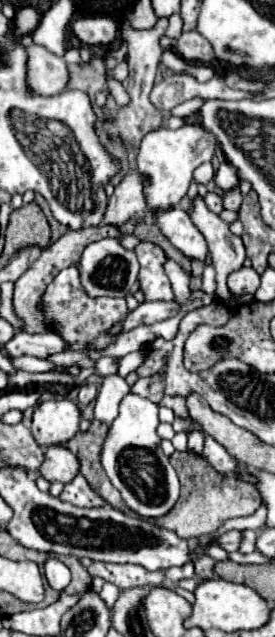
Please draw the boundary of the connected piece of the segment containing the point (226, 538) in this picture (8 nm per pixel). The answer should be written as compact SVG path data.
M230 530L230 532L226 532L226 534L222 534L218 540L214 540L214 542L202 542L200 544L200 548L202 550L206 550L210 544L218 544L218 546L222 546L226 552L234 552L234 550L238 550L238 546L240 546L240 532L238 530Z

